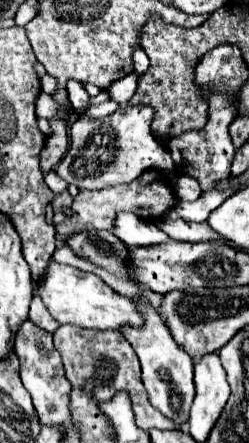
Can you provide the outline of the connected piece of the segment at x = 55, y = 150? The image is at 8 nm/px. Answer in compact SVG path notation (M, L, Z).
M68 112L66 118L52 118L50 122L50 128L52 128L52 134L46 138L46 144L44 144L44 150L40 152L40 166L42 166L42 172L46 174L48 170L52 170L64 156L66 148L68 148L68 134L66 134L66 124L68 124L68 118L72 116L74 112Z

